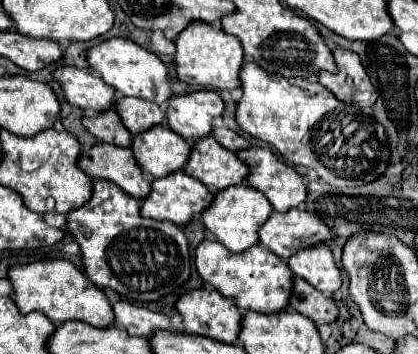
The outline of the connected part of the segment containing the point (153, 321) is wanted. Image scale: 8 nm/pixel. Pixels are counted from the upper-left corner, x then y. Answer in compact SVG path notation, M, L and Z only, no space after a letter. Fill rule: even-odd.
M126 300L116 302L112 308L116 314L116 326L124 328L130 336L152 336L158 330L178 332L178 328L170 322L170 316L162 312L136 306Z

